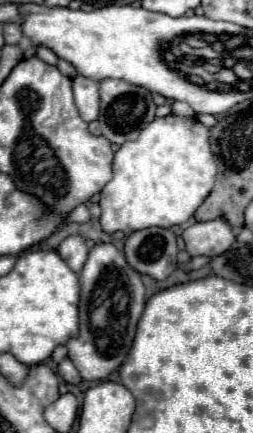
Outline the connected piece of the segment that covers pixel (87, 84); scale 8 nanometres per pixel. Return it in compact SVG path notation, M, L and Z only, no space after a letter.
M76 75L74 77L74 101L80 111L80 117L88 123L94 121L98 117L98 105L100 105L98 81Z

